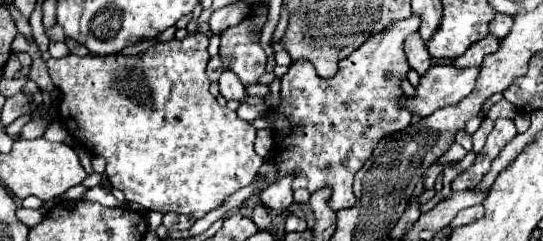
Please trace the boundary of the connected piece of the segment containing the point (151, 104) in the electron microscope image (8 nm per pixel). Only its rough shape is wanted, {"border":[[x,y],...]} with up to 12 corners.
{"border":[[207,34],[49,58],[59,118],[147,210],[249,186]]}

